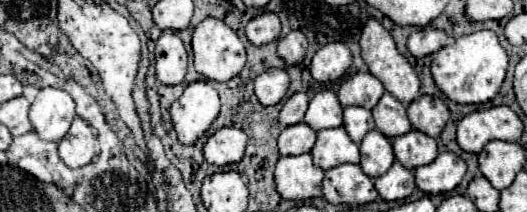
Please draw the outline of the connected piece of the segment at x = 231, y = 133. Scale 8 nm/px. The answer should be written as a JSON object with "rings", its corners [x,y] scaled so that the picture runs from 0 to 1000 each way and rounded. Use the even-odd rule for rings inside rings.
{"rings":[[[427,594],[397,642],[397,660],[385,689],[385,726],[393,764],[427,783],[454,764],[461,745],[465,679],[469,679],[469,632],[457,604]]]}

